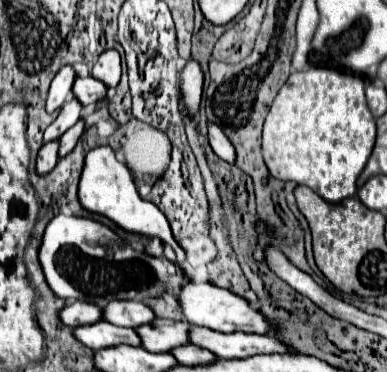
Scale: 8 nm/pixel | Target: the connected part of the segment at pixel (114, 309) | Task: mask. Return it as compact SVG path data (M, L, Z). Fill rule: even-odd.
M112 300L104 308L104 320L108 320L114 326L124 328L138 328L142 324L150 324L156 320L156 314L150 306L144 302L132 302L132 300Z

